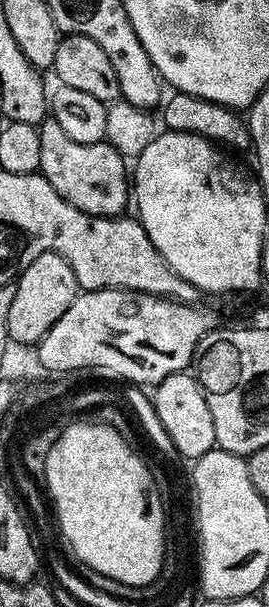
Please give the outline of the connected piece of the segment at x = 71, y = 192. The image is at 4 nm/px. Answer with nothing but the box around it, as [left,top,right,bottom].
[39,116,130,216]

